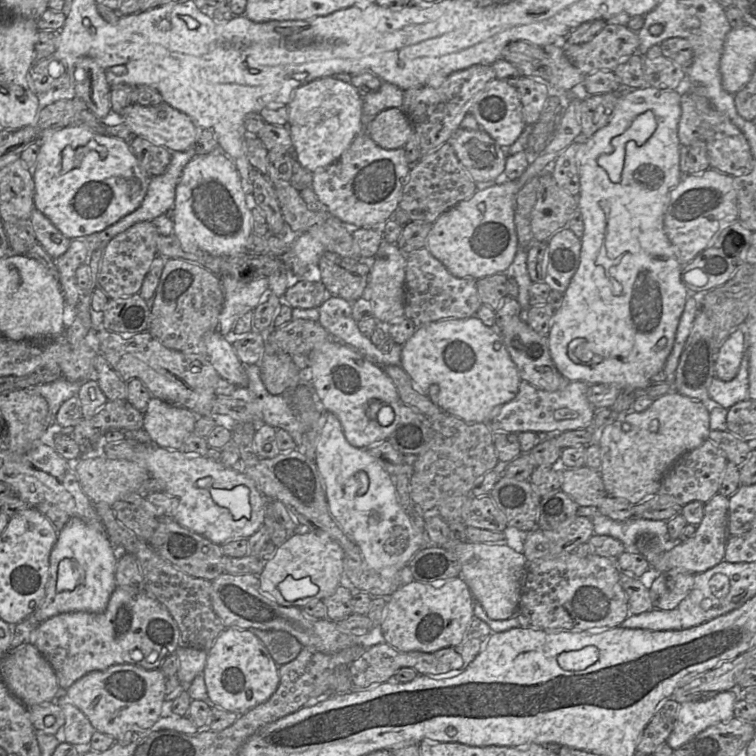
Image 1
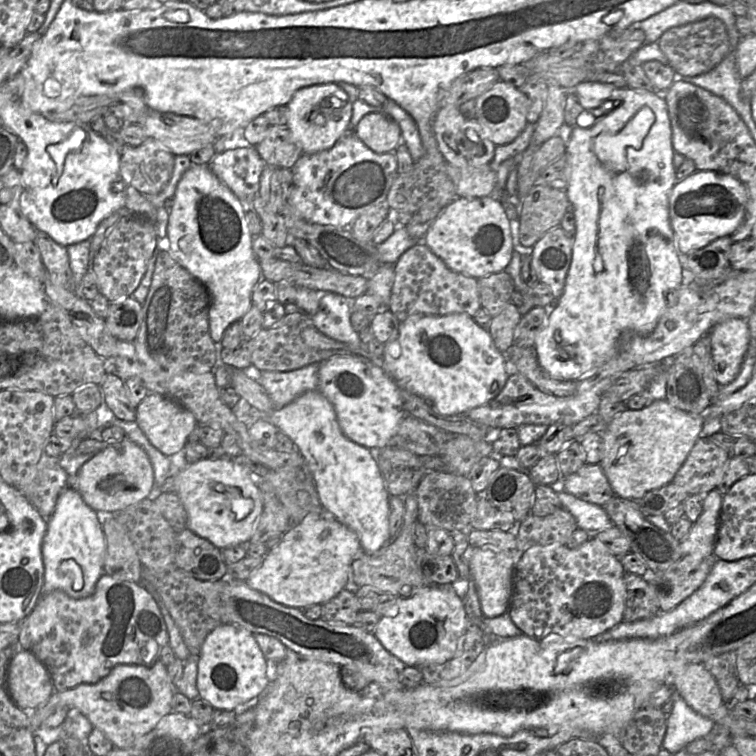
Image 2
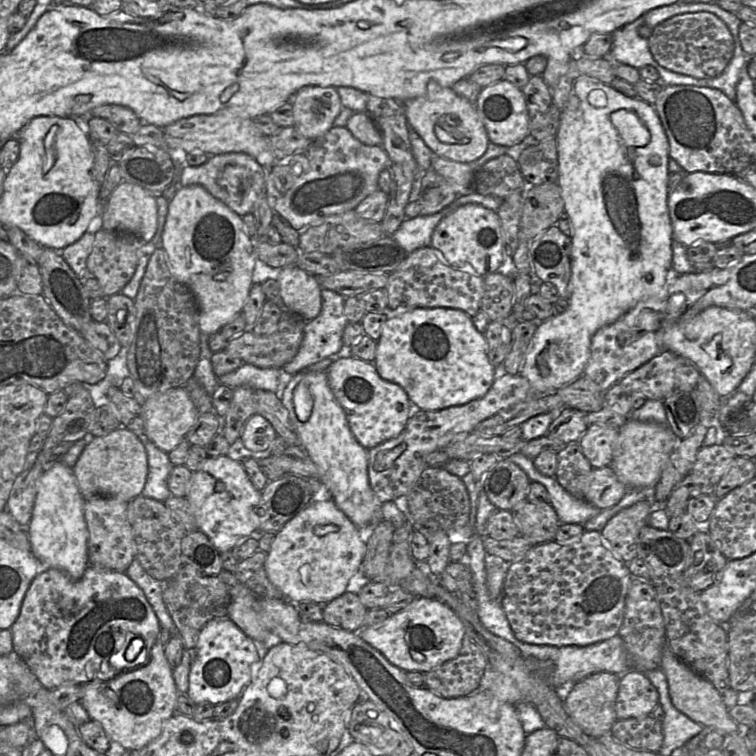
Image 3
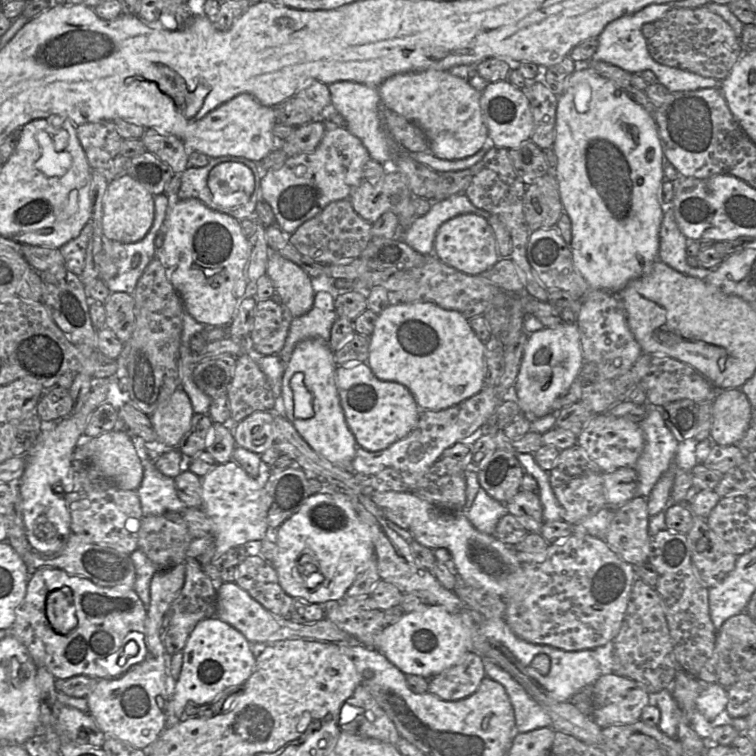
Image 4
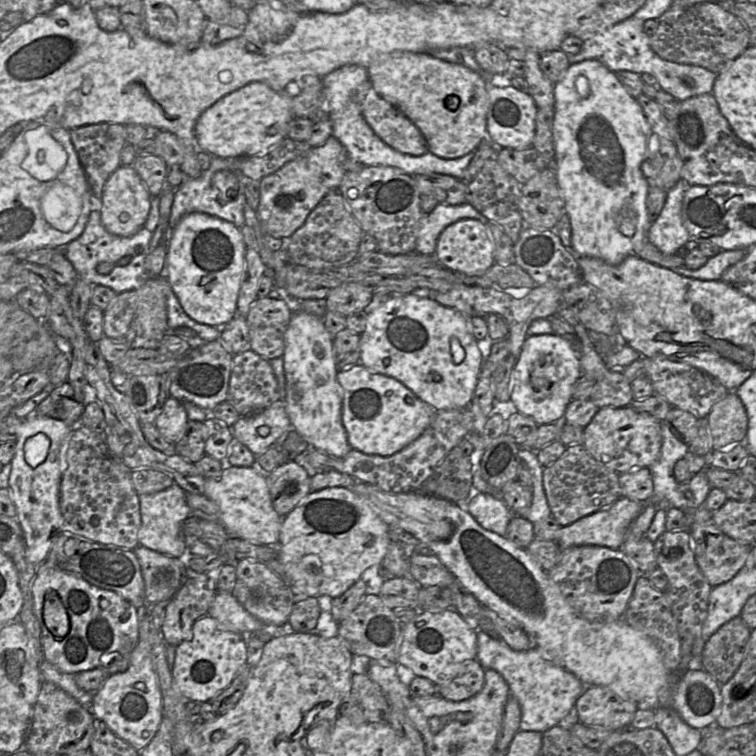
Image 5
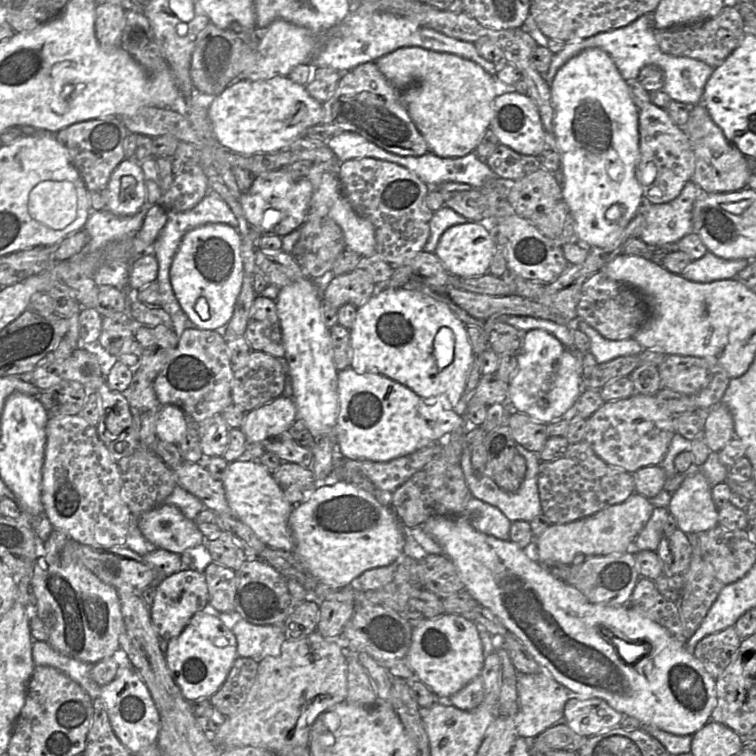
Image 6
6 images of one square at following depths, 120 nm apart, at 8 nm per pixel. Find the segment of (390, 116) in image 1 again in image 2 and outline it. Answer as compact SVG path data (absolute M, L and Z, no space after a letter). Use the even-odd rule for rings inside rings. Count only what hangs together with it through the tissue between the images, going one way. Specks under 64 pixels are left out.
M383 112L364 115L355 132L376 153L394 152L402 140L399 124Z

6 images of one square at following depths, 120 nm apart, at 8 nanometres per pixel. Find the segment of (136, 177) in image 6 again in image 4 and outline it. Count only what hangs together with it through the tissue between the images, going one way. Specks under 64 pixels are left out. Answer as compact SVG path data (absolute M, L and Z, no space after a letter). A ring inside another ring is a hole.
M125 173L108 183L103 199L103 235L121 243L137 242L144 238L151 228L154 213L154 195Z

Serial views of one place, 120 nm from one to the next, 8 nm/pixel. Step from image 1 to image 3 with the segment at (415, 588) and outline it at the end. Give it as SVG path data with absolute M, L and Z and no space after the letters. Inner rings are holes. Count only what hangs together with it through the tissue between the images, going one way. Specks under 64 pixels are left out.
M416 597L404 609L376 625L361 628L357 633L390 663L404 671L428 672L459 654L465 625L445 603L437 599Z

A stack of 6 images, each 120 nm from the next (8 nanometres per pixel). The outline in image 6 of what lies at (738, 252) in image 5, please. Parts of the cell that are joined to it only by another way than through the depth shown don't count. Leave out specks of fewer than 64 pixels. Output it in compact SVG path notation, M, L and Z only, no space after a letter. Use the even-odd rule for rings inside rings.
M708 251L703 257L691 261L682 271L685 279L698 283L735 278L750 259L727 260Z

